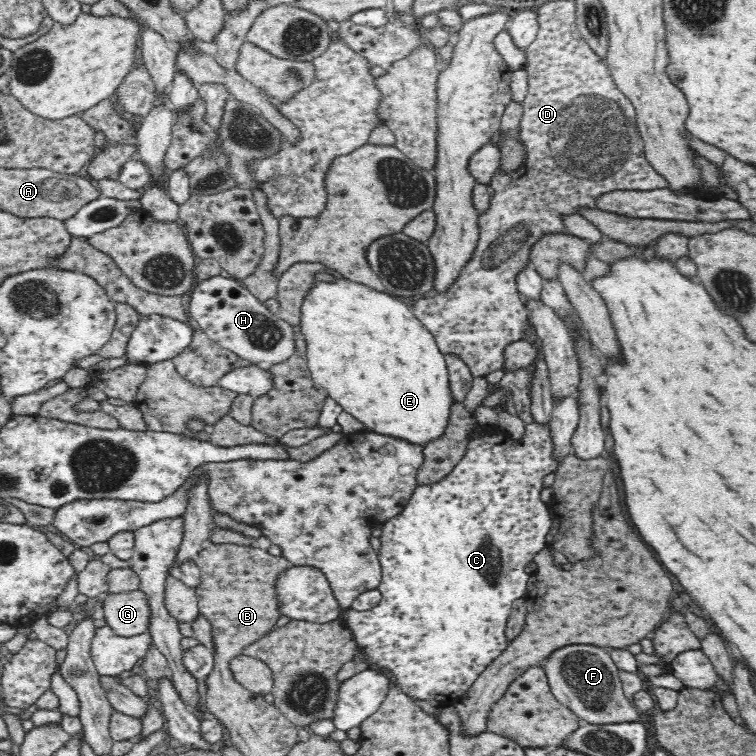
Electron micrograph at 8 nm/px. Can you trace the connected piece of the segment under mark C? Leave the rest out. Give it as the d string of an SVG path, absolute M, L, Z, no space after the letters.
M540 424L526 425L526 431L520 438L512 438L503 432L497 425L488 428L486 433L478 438L470 439L462 460L454 466L448 476L438 480L434 485L418 485L409 502L406 503L400 514L388 518L381 523L382 533L378 537L381 545L376 554L381 564L381 582L377 586L381 599L374 608L358 611L352 607L342 609L340 619L347 623L354 633L357 642L356 654L352 660L364 662L368 669L387 669L396 677L397 684L414 702L425 700L438 700L438 696L449 696L452 704L469 692L474 681L484 672L484 669L494 662L495 658L508 646L505 638L507 620L510 616L513 602L524 598L529 586L530 574L526 573L526 566L534 560L534 556L546 548L547 536L552 526L551 516L546 504L542 501L544 476L553 477L558 468L558 461L552 457L552 437L549 426Z

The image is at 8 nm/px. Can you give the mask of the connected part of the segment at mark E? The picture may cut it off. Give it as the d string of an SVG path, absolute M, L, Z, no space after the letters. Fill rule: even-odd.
M344 277L334 278L333 281L314 280L312 288L308 290L308 294L302 300L300 322L296 330L299 336L306 341L307 366L311 373L311 380L322 387L326 396L336 401L345 412L352 414L354 418L362 422L367 431L393 436L394 438L401 437L402 440L407 440L407 442L424 445L443 435L448 425L450 406L454 403L449 388L450 380L445 356L441 354L434 335L414 316L411 307L400 301L398 297L370 288L361 282L352 282Z

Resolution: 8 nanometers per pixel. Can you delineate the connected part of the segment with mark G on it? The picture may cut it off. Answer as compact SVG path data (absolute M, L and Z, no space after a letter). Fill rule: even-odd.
M140 589L125 593L108 592L102 599L104 618L116 635L129 637L149 632L150 607L148 607L148 601Z

